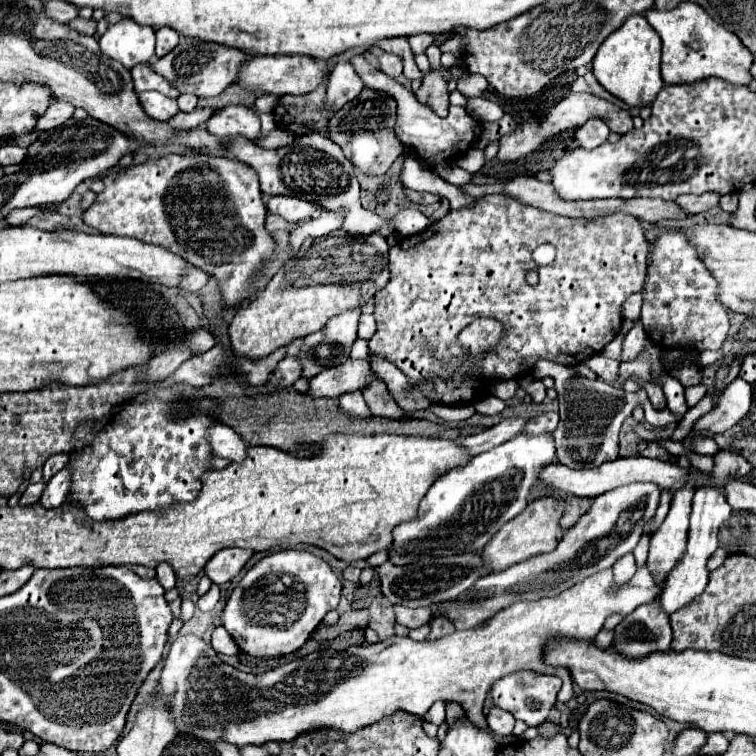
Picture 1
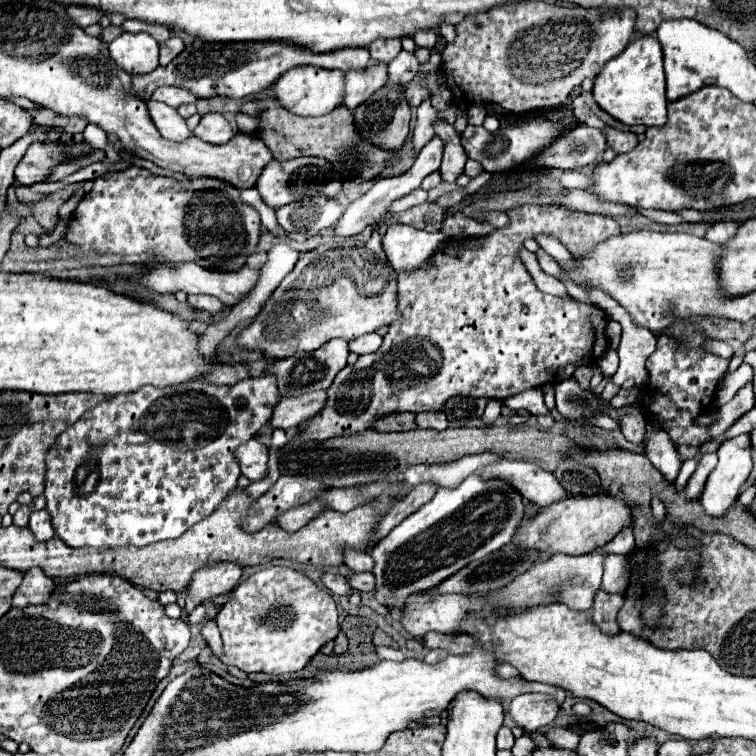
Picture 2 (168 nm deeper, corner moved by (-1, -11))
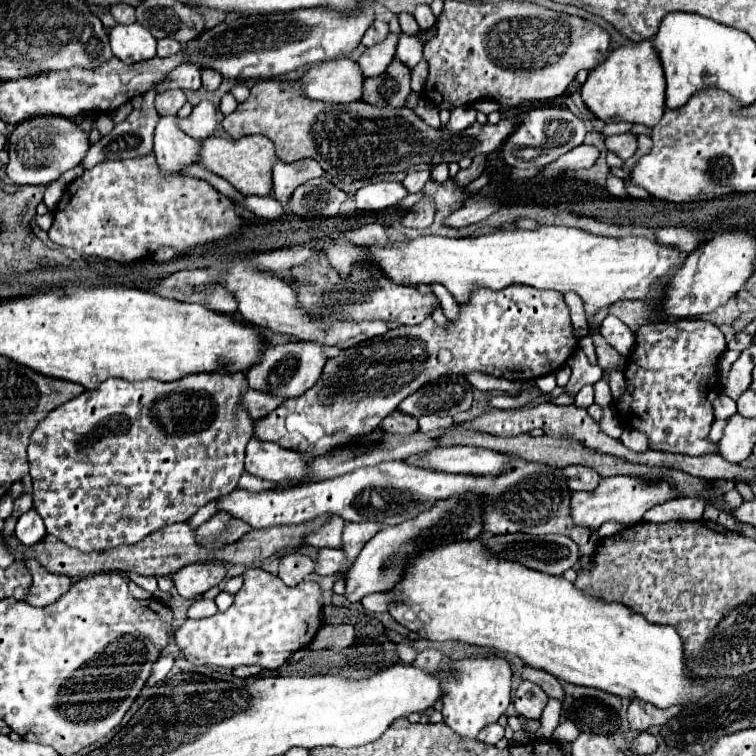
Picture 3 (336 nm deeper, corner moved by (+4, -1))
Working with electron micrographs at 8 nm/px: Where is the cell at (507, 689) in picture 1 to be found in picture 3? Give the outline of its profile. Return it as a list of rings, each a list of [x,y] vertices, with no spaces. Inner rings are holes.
[[[520,682],[516,694],[514,694],[514,706],[516,712],[524,718],[534,718],[538,720],[544,706],[548,702],[548,696],[544,694],[544,690],[540,686],[536,686],[534,682]]]

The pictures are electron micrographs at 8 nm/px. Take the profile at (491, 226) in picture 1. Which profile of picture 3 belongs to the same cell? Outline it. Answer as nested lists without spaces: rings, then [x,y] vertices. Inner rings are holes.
[[[506,286],[506,290],[472,290],[468,302],[458,304],[458,318],[450,320],[448,326],[436,324],[432,318],[416,326],[398,326],[388,330],[388,334],[366,340],[364,344],[348,348],[338,358],[330,358],[322,372],[322,386],[316,382],[312,390],[304,392],[298,398],[288,398],[280,408],[270,412],[266,418],[258,420],[254,426],[254,436],[260,440],[276,442],[282,448],[300,450],[310,456],[322,456],[344,442],[350,442],[356,436],[368,434],[378,428],[384,416],[388,416],[396,406],[420,390],[420,386],[444,376],[444,374],[460,374],[466,376],[470,372],[482,372],[496,378],[516,380],[516,382],[532,382],[540,376],[552,374],[560,370],[566,360],[574,354],[580,344],[580,338],[574,336],[574,326],[570,322],[570,312],[560,292],[556,290],[536,290],[532,286]],[[442,350],[450,352],[450,360],[442,362],[438,354]]]

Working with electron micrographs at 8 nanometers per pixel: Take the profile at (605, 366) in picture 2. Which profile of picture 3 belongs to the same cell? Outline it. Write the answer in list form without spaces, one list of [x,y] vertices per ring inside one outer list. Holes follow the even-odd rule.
[[[578,348],[574,354],[572,354],[572,358],[568,360],[568,364],[570,364],[570,368],[572,368],[572,376],[570,376],[570,382],[566,384],[566,392],[568,394],[576,394],[584,384],[594,384],[594,382],[598,382],[600,378],[602,378],[602,374],[604,374],[604,370],[596,364],[590,364],[588,362],[588,358],[586,358],[586,354]]]

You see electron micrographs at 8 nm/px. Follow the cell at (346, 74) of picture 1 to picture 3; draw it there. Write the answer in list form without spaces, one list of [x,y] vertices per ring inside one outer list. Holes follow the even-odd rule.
[[[390,34],[384,42],[364,50],[364,54],[356,60],[364,78],[376,78],[378,74],[382,74],[388,68],[396,52],[396,42],[398,42],[398,36]]]

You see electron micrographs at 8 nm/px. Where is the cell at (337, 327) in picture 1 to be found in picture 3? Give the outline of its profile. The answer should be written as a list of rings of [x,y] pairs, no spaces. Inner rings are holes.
[[[294,340],[294,342],[284,342],[284,344],[266,348],[262,354],[262,360],[246,372],[250,388],[268,392],[268,394],[278,394],[284,398],[296,398],[304,394],[308,388],[312,388],[320,380],[322,368],[328,360],[324,356],[324,348],[326,348],[324,344],[314,340]]]

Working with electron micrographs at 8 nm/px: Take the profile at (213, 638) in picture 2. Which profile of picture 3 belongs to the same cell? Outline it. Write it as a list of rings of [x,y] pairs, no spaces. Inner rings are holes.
[[[196,600],[190,608],[188,608],[188,618],[210,618],[218,612],[214,600]]]

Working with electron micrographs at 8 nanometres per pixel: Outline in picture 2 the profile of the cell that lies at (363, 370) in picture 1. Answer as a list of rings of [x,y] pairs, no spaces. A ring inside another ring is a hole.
[[[309,392],[297,398],[281,398],[269,418],[271,428],[297,428],[301,422],[313,418],[325,406],[325,392]]]

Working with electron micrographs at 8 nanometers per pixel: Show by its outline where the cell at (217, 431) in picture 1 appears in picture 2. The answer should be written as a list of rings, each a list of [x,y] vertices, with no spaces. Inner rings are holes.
[[[253,438],[247,444],[243,444],[237,450],[237,458],[239,458],[239,464],[241,464],[241,474],[247,476],[251,482],[263,480],[267,476],[269,450],[259,438]]]

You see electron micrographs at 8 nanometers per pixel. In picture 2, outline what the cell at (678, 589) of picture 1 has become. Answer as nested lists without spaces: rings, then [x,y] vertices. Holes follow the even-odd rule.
[[[741,434],[737,438],[725,440],[719,450],[719,462],[715,470],[709,474],[701,504],[705,512],[713,516],[725,514],[729,504],[735,504],[739,496],[739,488],[749,478],[753,468],[751,460],[751,440],[749,434]]]

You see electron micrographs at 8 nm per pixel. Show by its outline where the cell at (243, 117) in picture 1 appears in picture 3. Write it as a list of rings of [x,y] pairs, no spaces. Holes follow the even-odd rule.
[[[202,100],[198,106],[194,106],[192,114],[180,120],[178,124],[192,138],[208,138],[216,132],[216,126],[218,126],[216,112],[218,110],[210,100]]]

